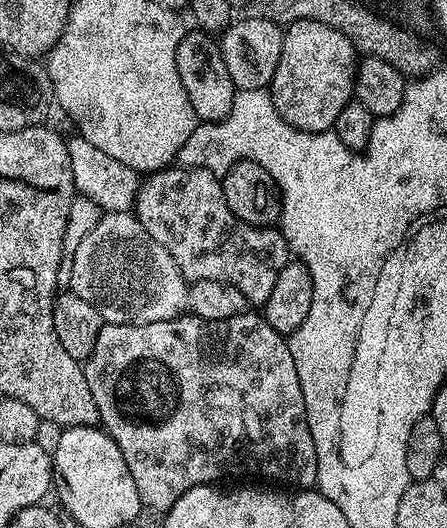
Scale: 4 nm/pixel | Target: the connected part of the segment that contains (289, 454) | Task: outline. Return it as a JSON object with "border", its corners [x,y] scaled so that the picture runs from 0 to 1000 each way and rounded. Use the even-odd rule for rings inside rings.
{"border":[[[550,591],[535,598],[517,598],[508,606],[454,606],[430,598],[407,598],[340,610],[318,617],[286,617],[255,610],[228,616],[221,644],[213,644],[213,659],[204,674],[186,688],[195,735],[204,735],[204,750],[213,750],[213,773],[221,773],[224,805],[266,841],[275,856],[275,871],[284,871],[284,886],[293,894],[293,909],[302,909],[302,924],[311,924],[311,947],[327,968],[360,966],[374,970],[418,932],[438,920],[485,917],[510,898],[548,898],[559,890],[566,898],[586,898],[593,905],[613,905],[620,913],[649,913],[655,924],[700,924],[709,919],[709,866],[705,837],[696,833],[696,818],[687,803],[687,780],[678,765],[678,735],[669,735],[669,705],[660,705],[660,682],[651,682],[651,659],[640,634],[615,629],[606,614],[582,593]]]}

